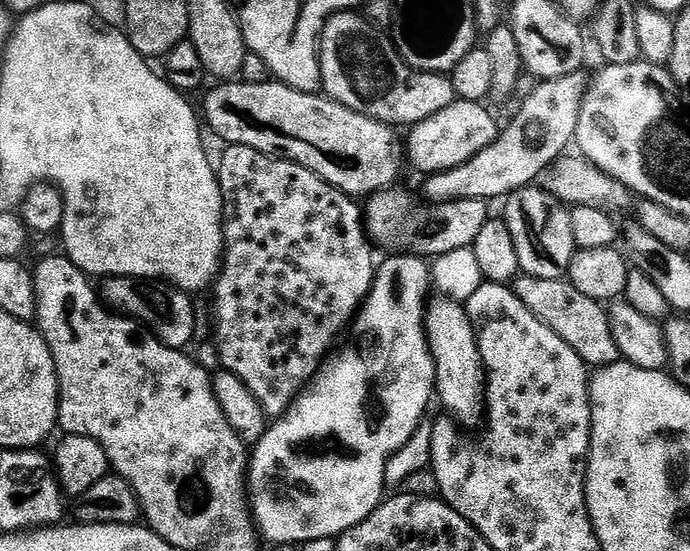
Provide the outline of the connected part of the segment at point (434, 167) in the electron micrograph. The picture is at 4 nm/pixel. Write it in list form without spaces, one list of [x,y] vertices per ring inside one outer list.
[[[458,98],[446,109],[415,125],[406,140],[406,156],[411,167],[413,164],[426,176],[436,175],[457,168],[492,145],[499,136],[500,124],[484,107],[483,103]]]

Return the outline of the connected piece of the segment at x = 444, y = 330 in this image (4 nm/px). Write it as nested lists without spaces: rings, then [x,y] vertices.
[[[436,298],[427,305],[424,314],[424,332],[428,336],[428,349],[434,362],[436,371],[435,399],[440,400],[440,404],[445,408],[447,415],[451,417],[457,425],[464,428],[476,428],[485,423],[486,420],[486,373],[480,347],[476,341],[477,330],[470,322],[468,309],[461,301]]]

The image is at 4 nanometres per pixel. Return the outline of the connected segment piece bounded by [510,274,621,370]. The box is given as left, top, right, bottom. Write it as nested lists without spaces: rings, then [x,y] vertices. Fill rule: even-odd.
[[[521,274],[510,287],[518,298],[522,298],[522,306],[526,306],[526,310],[530,310],[538,322],[550,326],[550,330],[554,330],[554,334],[558,334],[558,338],[562,338],[562,342],[566,342],[566,346],[570,346],[570,350],[574,350],[574,354],[578,354],[578,358],[582,358],[589,369],[599,370],[621,359],[610,334],[605,305],[582,294],[568,278],[551,280]]]

